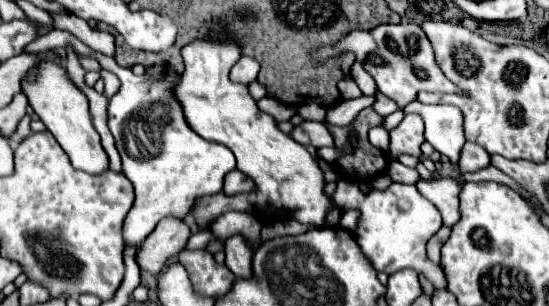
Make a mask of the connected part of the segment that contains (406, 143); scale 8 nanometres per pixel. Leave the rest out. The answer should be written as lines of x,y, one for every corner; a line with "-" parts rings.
409,113
390,132
390,154
396,158
400,152
420,156
420,146
425,142
424,123
420,115

